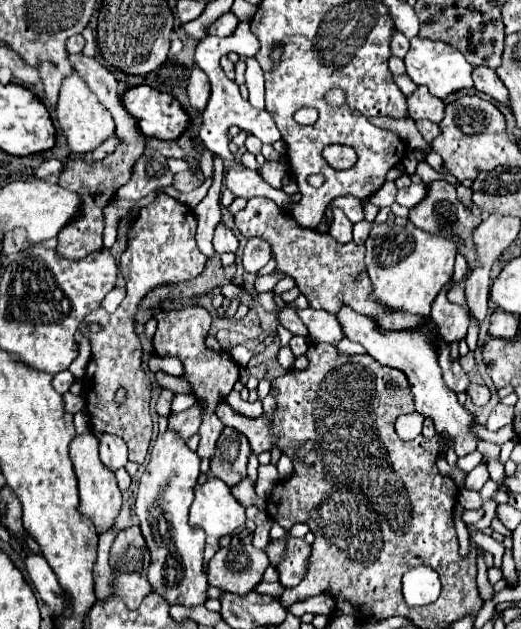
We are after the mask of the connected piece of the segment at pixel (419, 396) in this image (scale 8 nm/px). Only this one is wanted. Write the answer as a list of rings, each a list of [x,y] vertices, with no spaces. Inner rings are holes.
[[[343,307],[337,315],[347,339],[361,343],[367,353],[379,361],[381,365],[399,369],[405,373],[409,385],[411,385],[411,393],[413,393],[413,401],[415,401],[415,411],[421,413],[425,419],[433,419],[437,433],[447,433],[455,439],[455,453],[457,457],[464,457],[467,453],[473,453],[477,447],[477,437],[471,433],[471,425],[473,425],[473,415],[459,405],[455,393],[445,385],[443,377],[441,377],[441,367],[437,363],[437,347],[435,347],[435,339],[437,339],[437,329],[431,327],[431,323],[423,325],[417,331],[381,331],[373,319],[355,313],[349,307]]]

